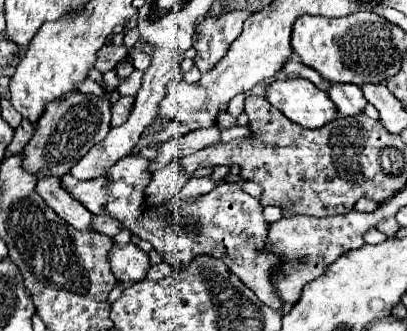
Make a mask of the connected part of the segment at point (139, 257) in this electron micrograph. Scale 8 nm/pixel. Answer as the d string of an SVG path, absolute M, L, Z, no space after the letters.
M129 243L125 247L113 247L109 251L109 263L117 281L125 283L143 281L151 267L149 257L135 243Z

